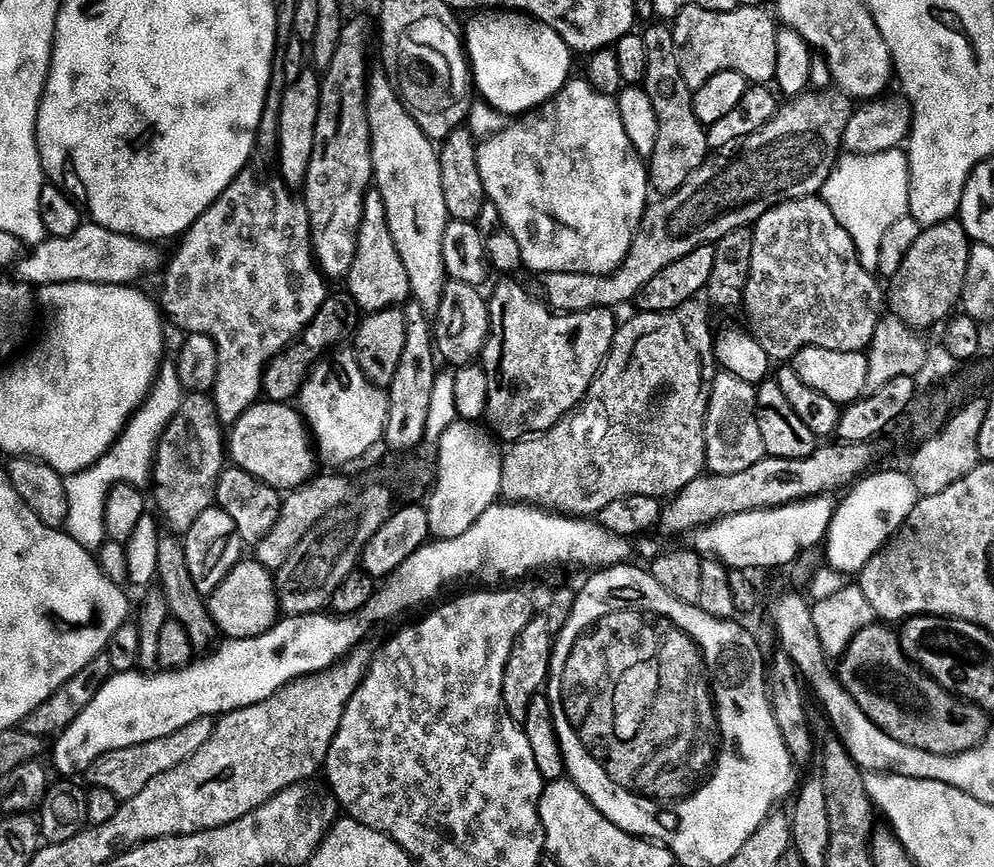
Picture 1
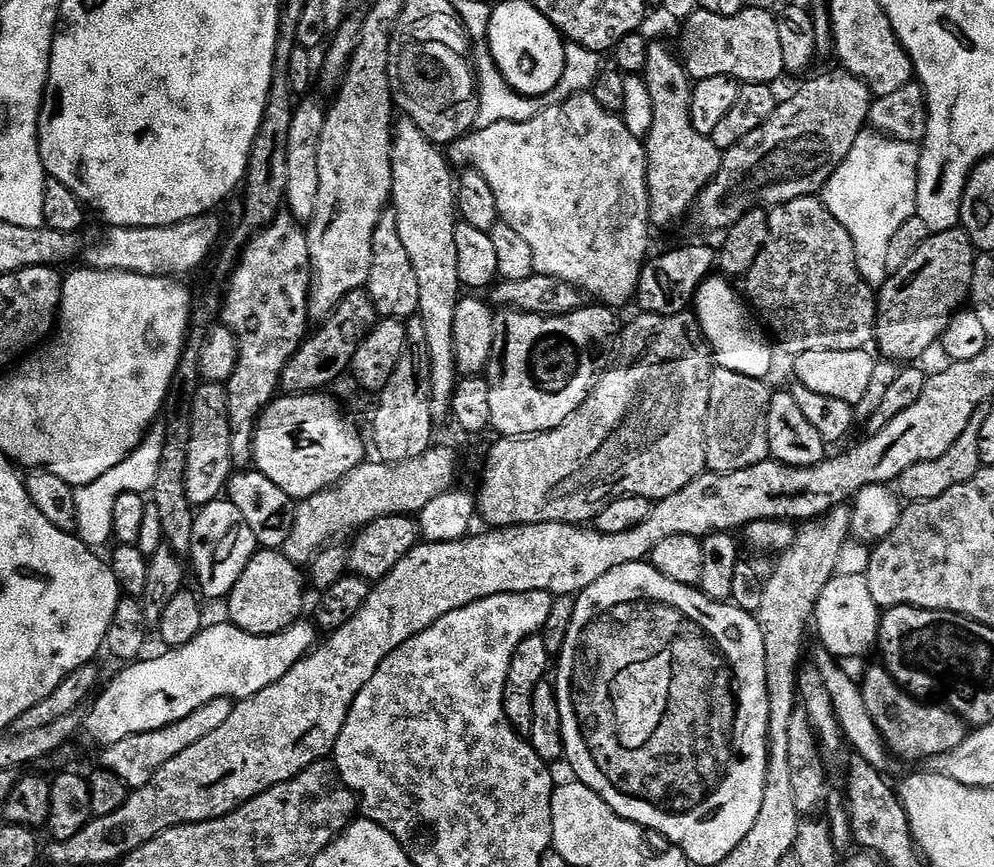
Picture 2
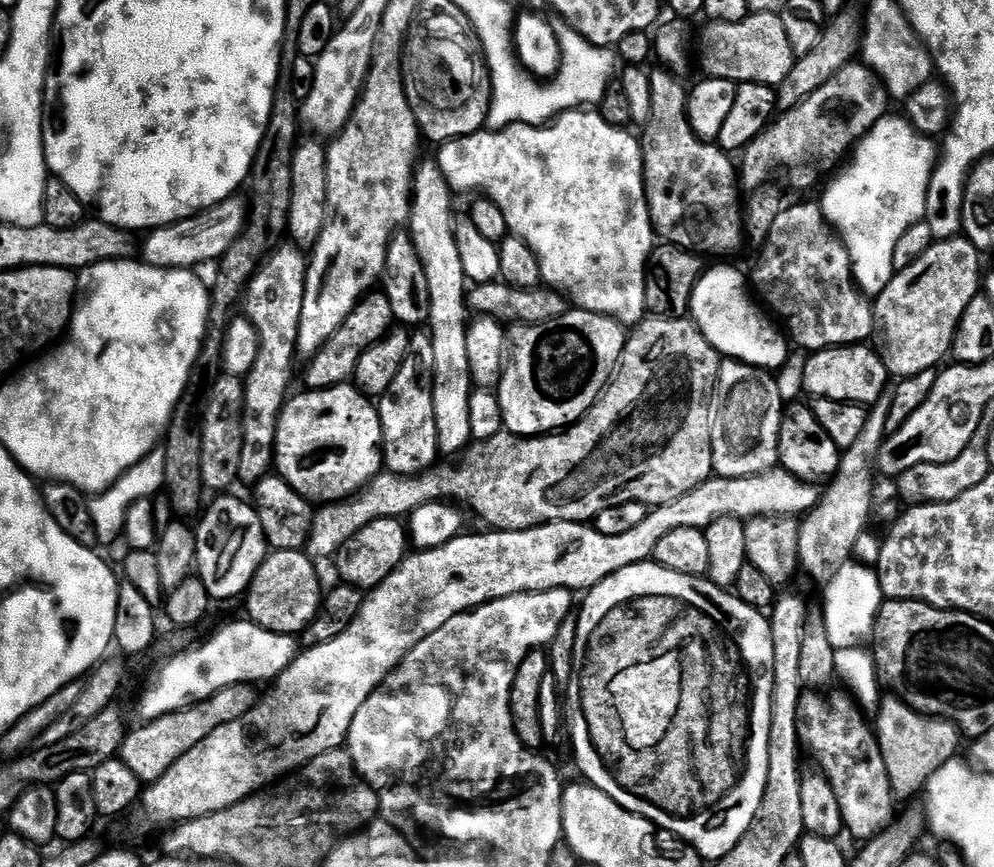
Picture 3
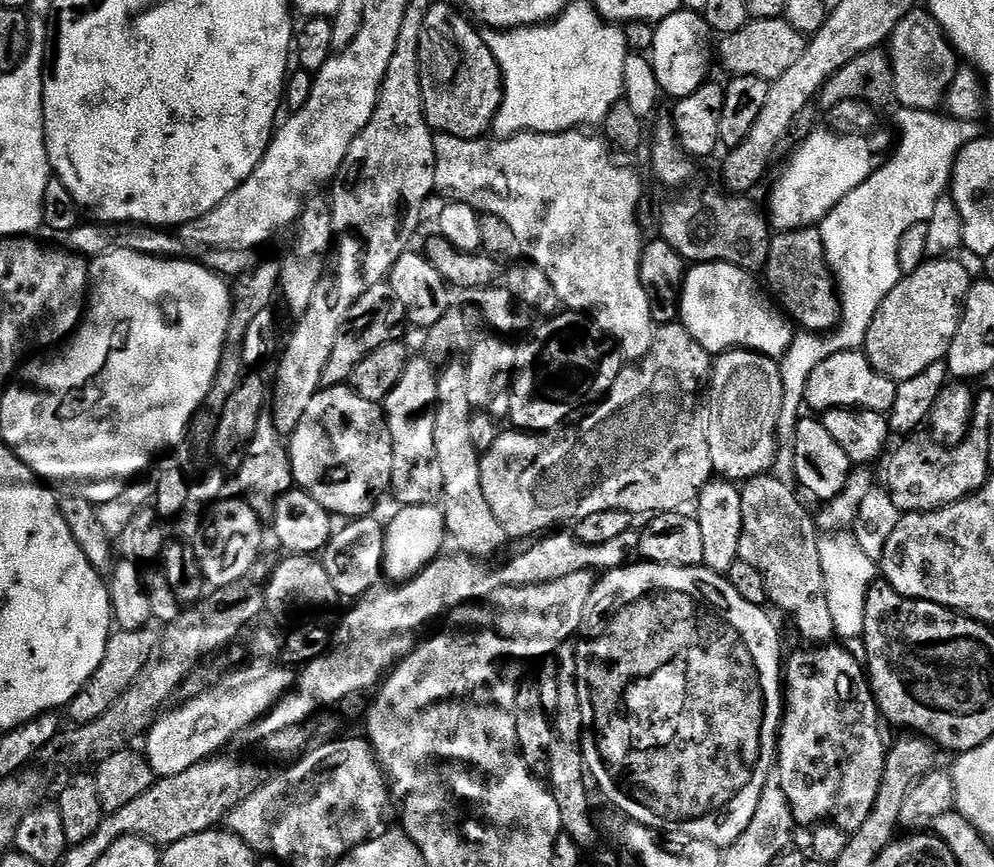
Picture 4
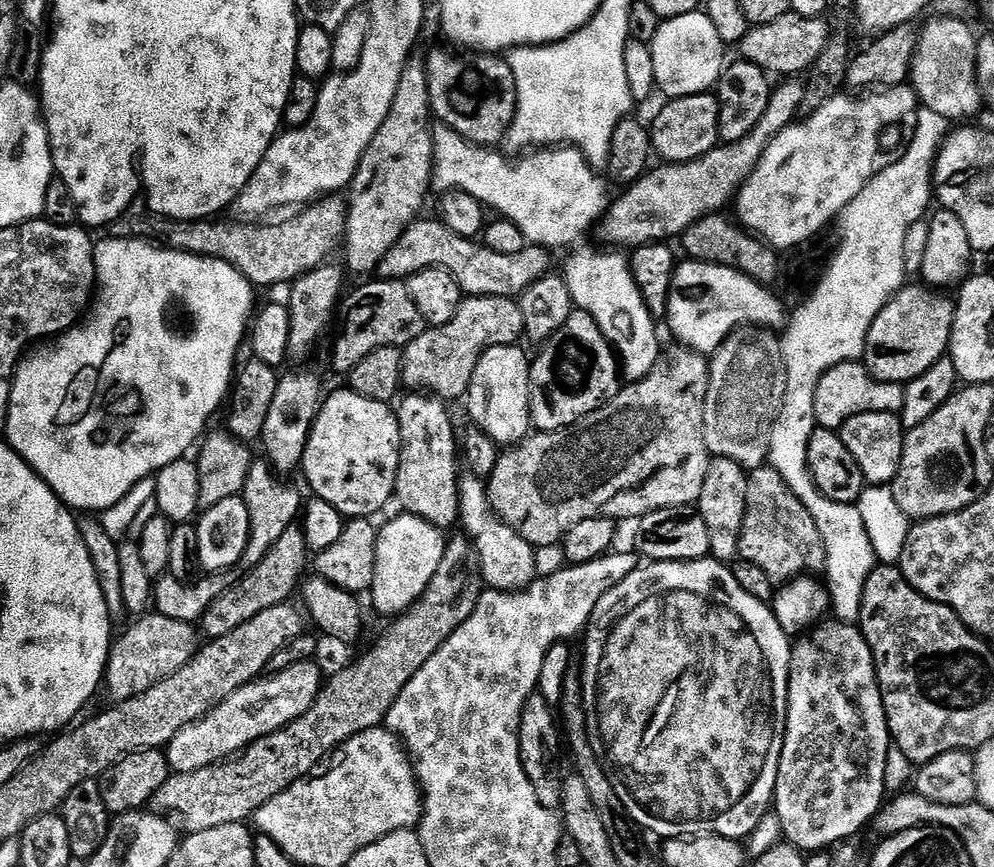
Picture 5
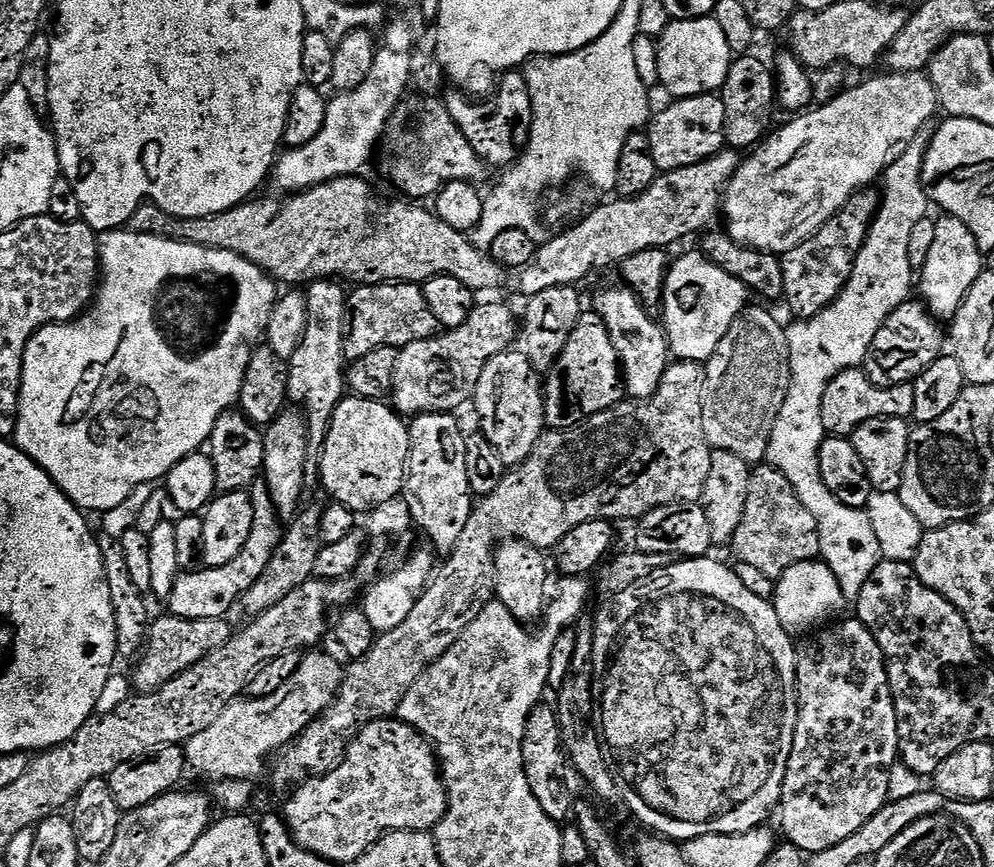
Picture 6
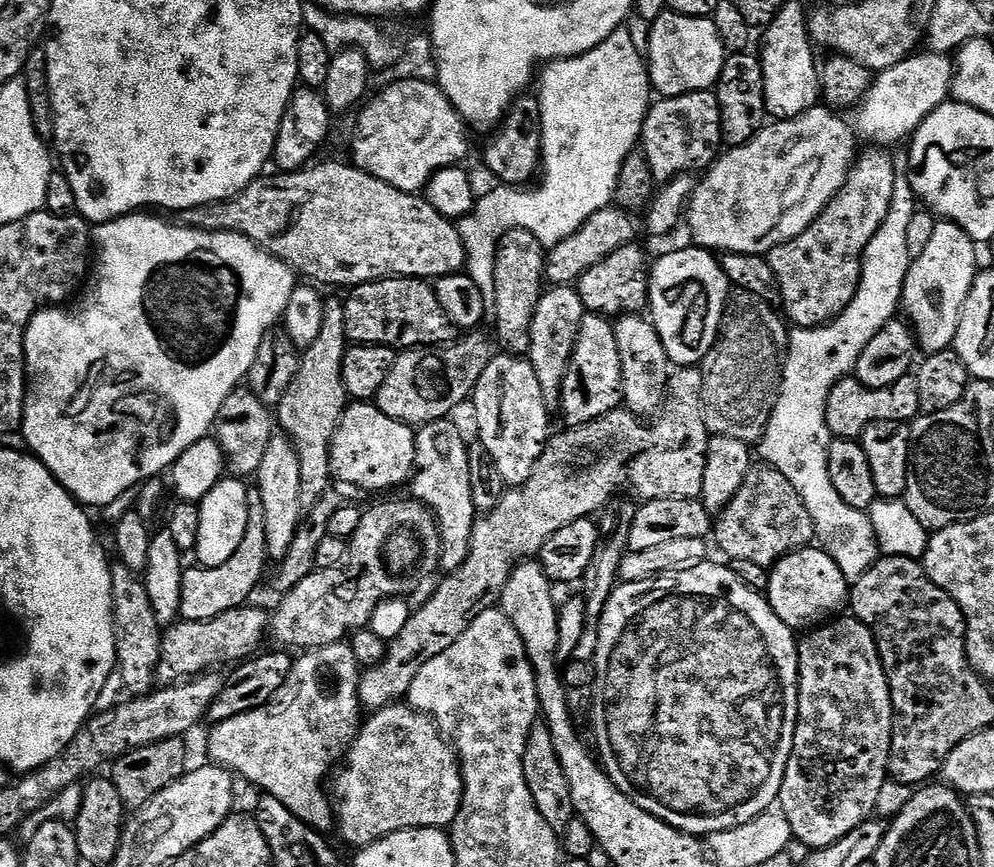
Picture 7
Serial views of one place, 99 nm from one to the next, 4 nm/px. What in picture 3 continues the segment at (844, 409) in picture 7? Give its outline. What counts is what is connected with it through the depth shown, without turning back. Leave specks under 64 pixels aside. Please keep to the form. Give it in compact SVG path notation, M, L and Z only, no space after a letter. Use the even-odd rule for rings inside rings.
M863 343L848 344L844 348L824 348L820 352L813 352L802 364L802 388L805 393L809 392L809 397L830 398L834 402L846 402L847 404L862 404L871 406L881 403L884 387L890 381L890 373L882 362L882 358L877 354L875 347L865 346Z

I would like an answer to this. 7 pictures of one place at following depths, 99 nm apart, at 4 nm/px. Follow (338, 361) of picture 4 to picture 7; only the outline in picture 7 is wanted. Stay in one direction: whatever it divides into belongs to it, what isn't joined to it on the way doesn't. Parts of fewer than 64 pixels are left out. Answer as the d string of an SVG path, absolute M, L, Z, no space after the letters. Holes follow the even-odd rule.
M389 278L372 284L358 284L347 293L344 300L346 330L352 344L381 344L397 350L411 350L429 346L447 346L458 340L458 329L450 320L442 302L438 302L435 287L420 278Z

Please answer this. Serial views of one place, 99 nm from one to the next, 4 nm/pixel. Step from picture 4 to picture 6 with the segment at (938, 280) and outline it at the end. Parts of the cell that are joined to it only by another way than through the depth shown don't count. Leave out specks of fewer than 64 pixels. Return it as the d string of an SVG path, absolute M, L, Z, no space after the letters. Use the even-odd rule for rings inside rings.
M909 302L898 306L894 314L884 319L882 330L874 334L874 342L870 342L870 350L862 365L870 382L889 388L899 384L911 384L917 376L923 374L946 348L945 333L943 336L936 324L939 324L937 317L923 303Z

